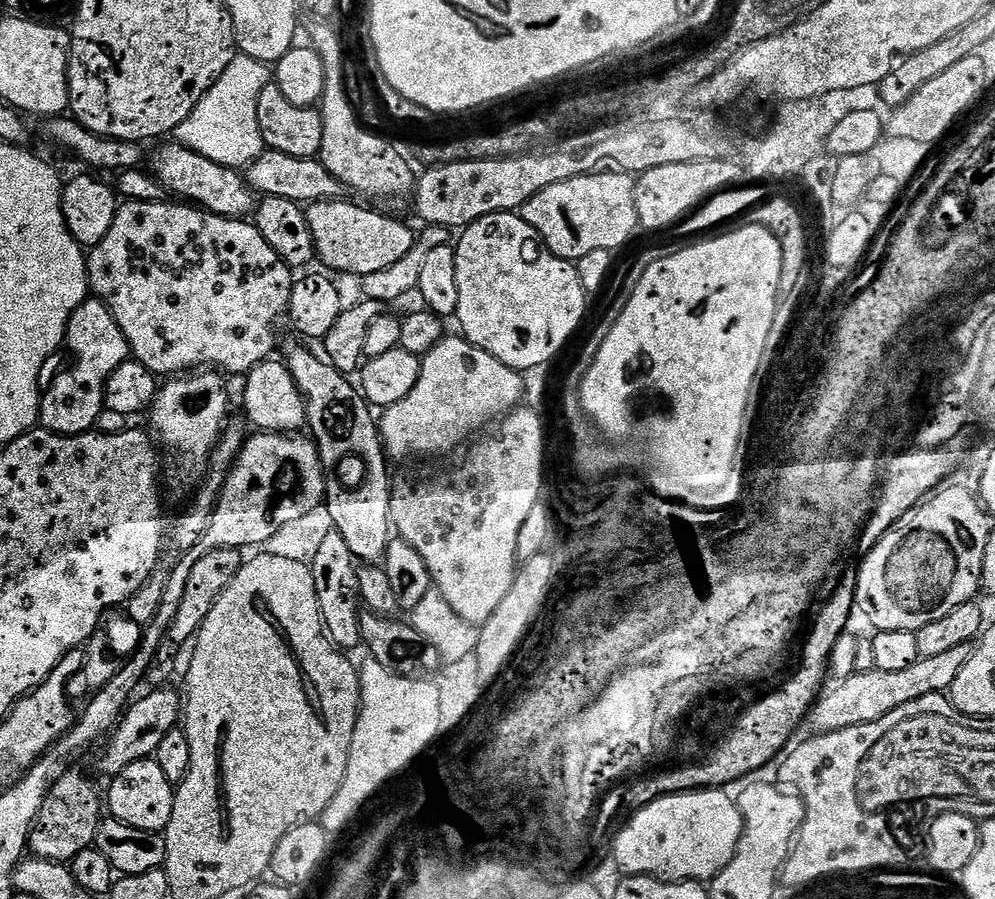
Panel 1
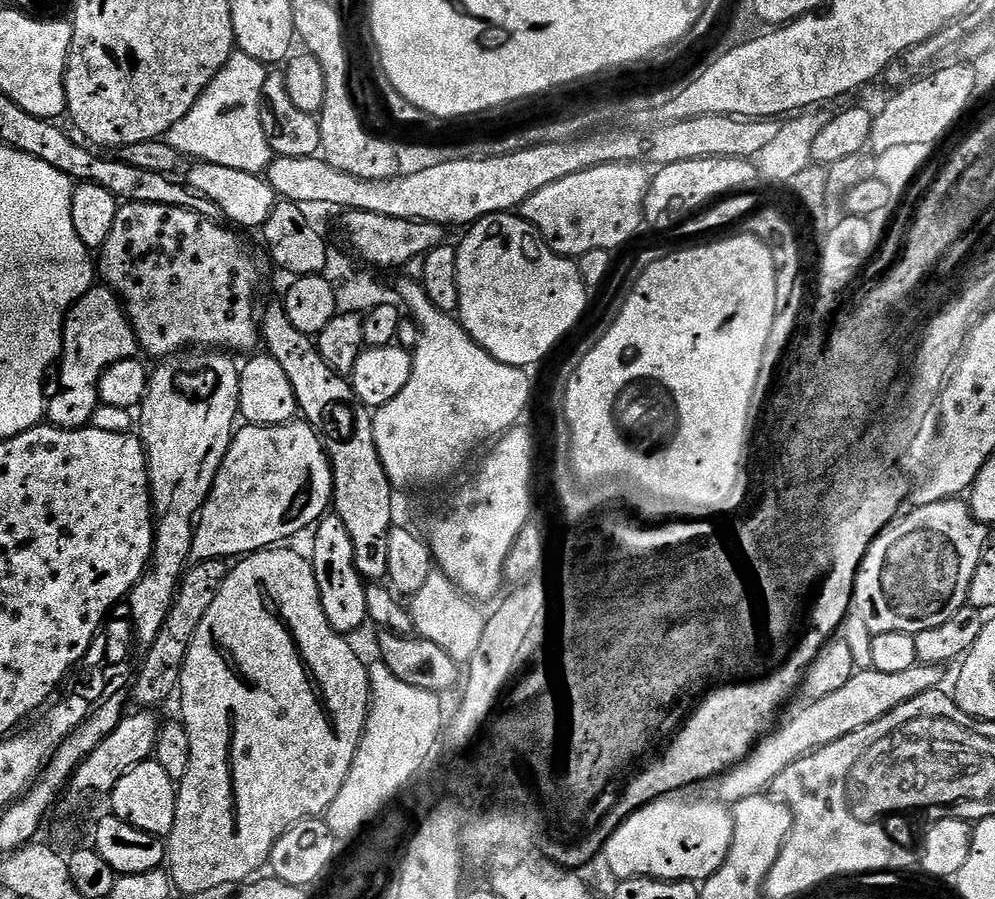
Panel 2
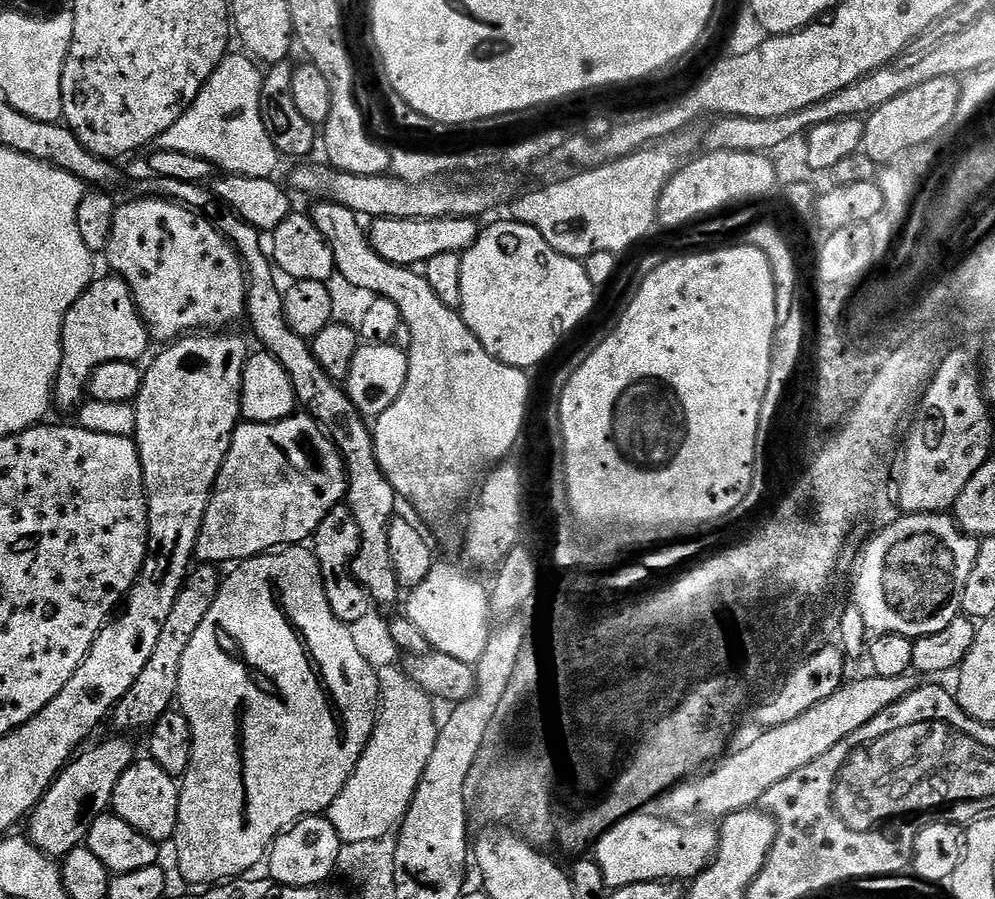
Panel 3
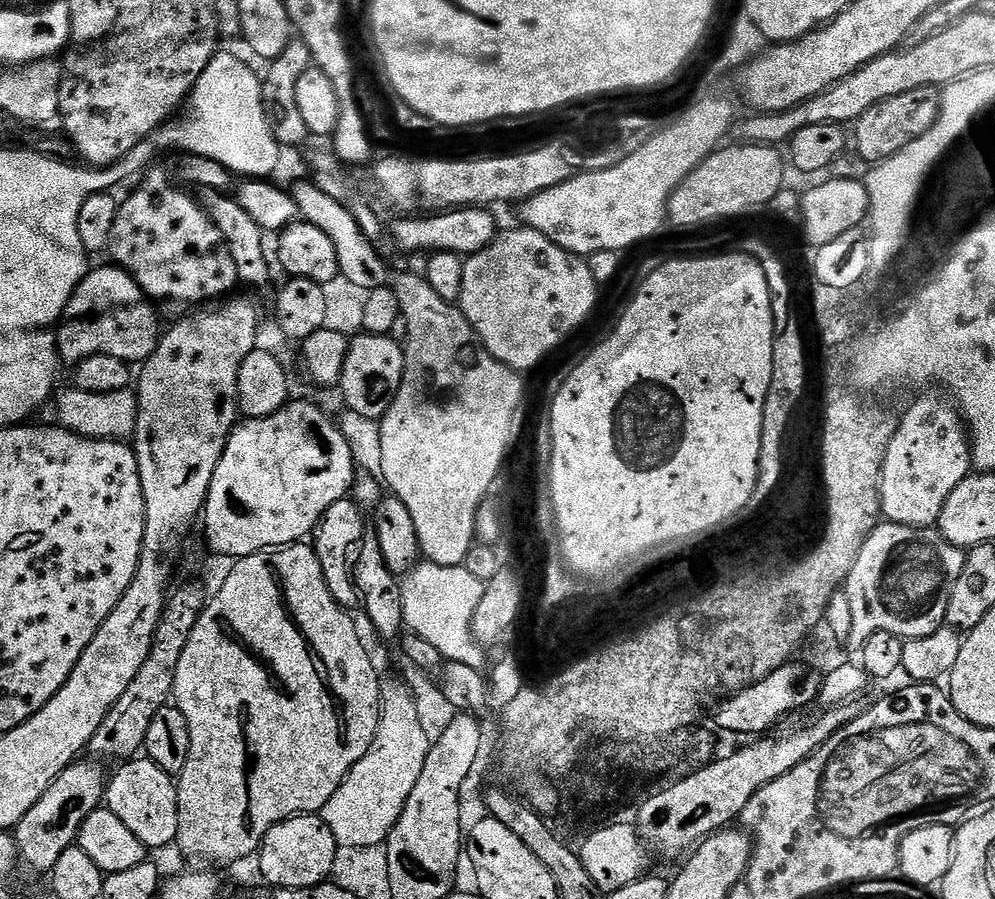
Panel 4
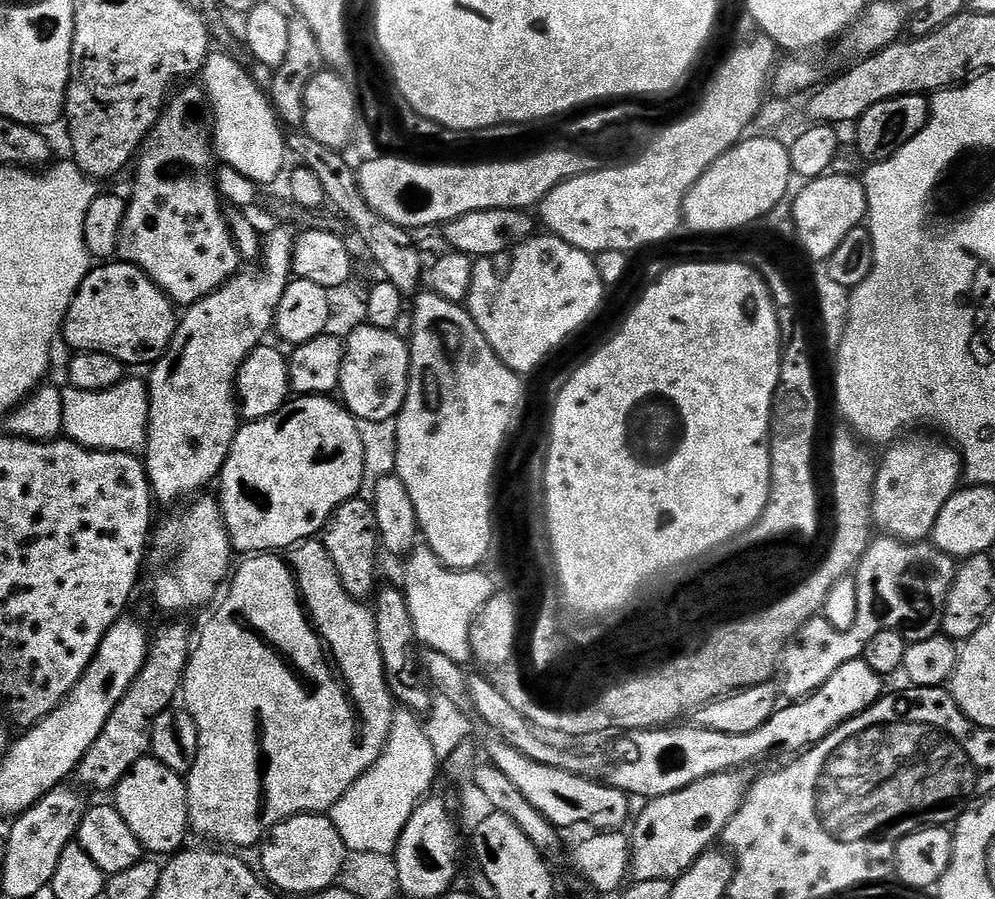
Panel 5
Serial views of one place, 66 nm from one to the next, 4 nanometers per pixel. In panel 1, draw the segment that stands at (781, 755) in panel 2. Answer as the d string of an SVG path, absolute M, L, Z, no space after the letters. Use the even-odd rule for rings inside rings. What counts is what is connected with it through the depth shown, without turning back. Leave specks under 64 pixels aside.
M963 644L947 654L937 654L934 658L921 656L914 666L906 670L870 670L869 672L853 672L843 677L837 688L829 687L816 701L806 721L807 731L812 734L846 730L846 726L858 726L866 722L878 722L878 718L886 718L890 710L898 710L898 706L906 706L906 702L914 702L927 696L936 698L951 689L954 678L958 678L958 670L966 666L972 656L972 644Z

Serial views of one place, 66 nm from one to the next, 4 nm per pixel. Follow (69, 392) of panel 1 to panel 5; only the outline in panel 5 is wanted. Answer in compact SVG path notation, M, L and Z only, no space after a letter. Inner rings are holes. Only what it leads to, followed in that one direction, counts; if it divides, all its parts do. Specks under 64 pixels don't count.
M104 262L89 271L70 302L62 340L72 347L73 353L110 354L125 366L151 366L170 346L177 323L177 305L141 268L123 262Z

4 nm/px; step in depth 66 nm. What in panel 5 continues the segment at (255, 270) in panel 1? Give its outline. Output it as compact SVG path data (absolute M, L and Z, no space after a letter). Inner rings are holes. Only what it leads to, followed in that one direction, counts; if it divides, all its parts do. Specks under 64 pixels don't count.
M184 132L184 136L180 136L180 140L172 140L172 136L168 136L168 140L164 140L164 144L160 144L160 148L152 148L152 152L141 151L138 159L135 161L135 164L137 163L136 185L133 186L132 196L130 195L130 199L128 200L126 218L122 222L122 230L120 231L116 250L119 259L123 261L123 263L132 264L136 268L141 268L141 270L172 299L173 304L177 306L197 304L202 298L209 296L211 292L216 292L220 289L226 281L237 275L242 268L240 252L236 249L232 231L228 228L228 218L225 209L220 209L222 197L220 193L216 191L213 177L209 175L209 173L208 176L204 173L211 160L214 160L214 144L204 144L204 132L196 132L196 140L192 140L192 132Z

